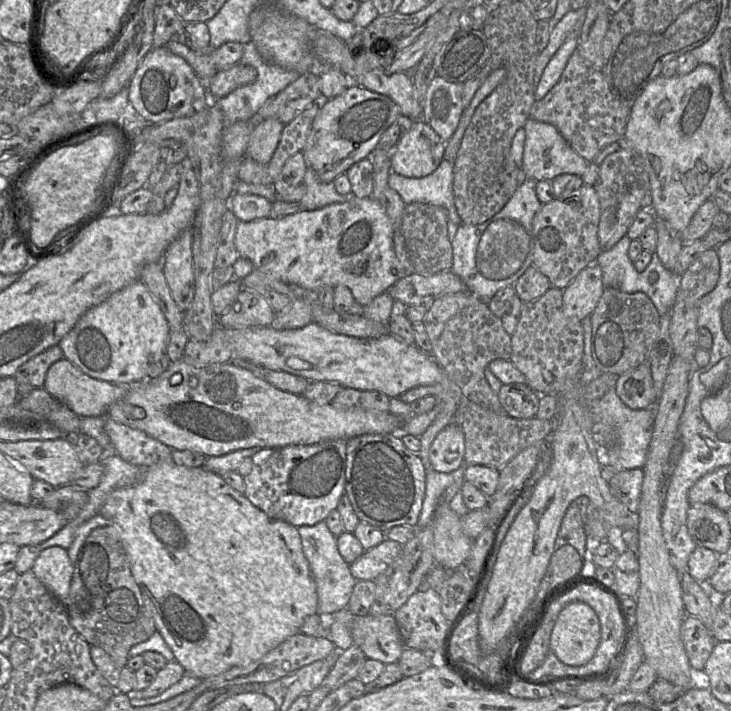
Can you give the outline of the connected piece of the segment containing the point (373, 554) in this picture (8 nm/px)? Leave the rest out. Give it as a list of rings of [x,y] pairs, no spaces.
[[[385,539],[372,549],[364,553],[352,564],[350,571],[352,576],[358,580],[375,580],[382,574],[401,554],[403,545]]]

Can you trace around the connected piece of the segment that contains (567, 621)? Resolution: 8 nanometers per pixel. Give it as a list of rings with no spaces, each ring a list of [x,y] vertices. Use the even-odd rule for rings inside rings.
[[[583,602],[568,604],[553,627],[549,650],[564,664],[582,666],[595,655],[600,642],[600,622]]]

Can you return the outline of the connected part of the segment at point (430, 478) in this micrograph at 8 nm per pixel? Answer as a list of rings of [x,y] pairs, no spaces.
[[[432,467],[425,469],[426,491],[416,529],[427,526],[432,520],[435,508],[440,503],[440,497],[453,483],[463,484],[465,467],[451,473],[441,473]]]

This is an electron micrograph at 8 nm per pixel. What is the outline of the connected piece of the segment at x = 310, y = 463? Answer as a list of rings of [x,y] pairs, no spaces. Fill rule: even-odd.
[[[324,441],[312,445],[263,448],[251,459],[253,468],[244,477],[244,495],[270,518],[296,527],[312,526],[337,508],[345,492],[347,441]]]

